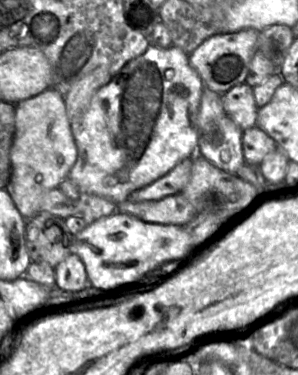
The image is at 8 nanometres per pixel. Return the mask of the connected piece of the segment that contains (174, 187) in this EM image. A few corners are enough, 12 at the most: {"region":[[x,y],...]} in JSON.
{"region":[[194,157],[133,191],[142,202],[180,194],[190,180]]}

